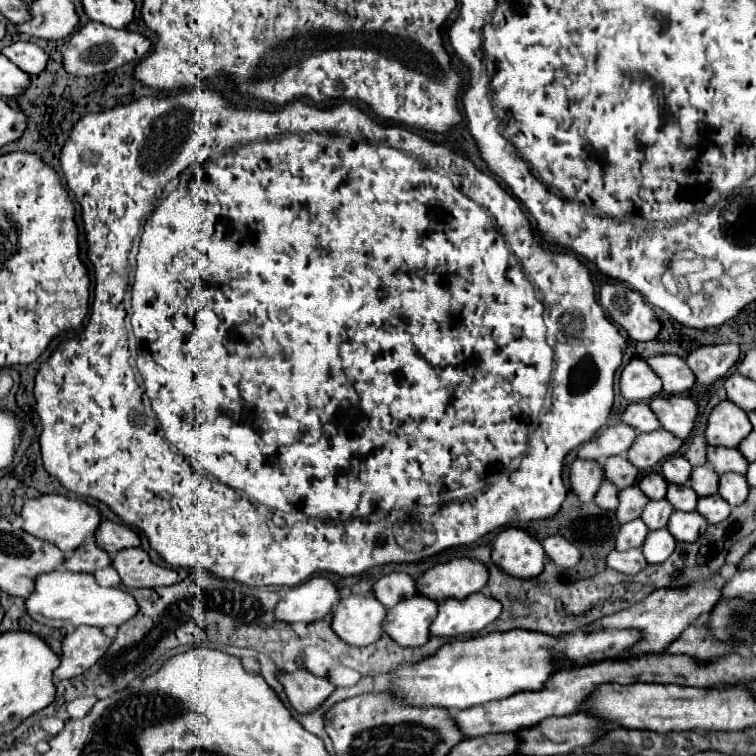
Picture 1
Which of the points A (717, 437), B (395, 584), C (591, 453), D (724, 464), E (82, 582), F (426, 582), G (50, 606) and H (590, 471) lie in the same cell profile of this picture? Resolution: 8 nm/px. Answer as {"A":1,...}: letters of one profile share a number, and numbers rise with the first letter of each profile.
{"A":1,"B":2,"C":3,"D":4,"E":5,"F":6,"G":5,"H":7}

